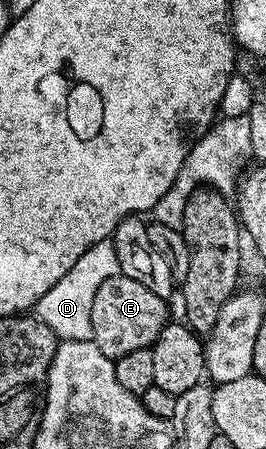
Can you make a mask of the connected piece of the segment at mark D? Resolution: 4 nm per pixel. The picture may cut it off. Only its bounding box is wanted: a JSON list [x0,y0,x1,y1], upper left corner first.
[35,239,120,341]

